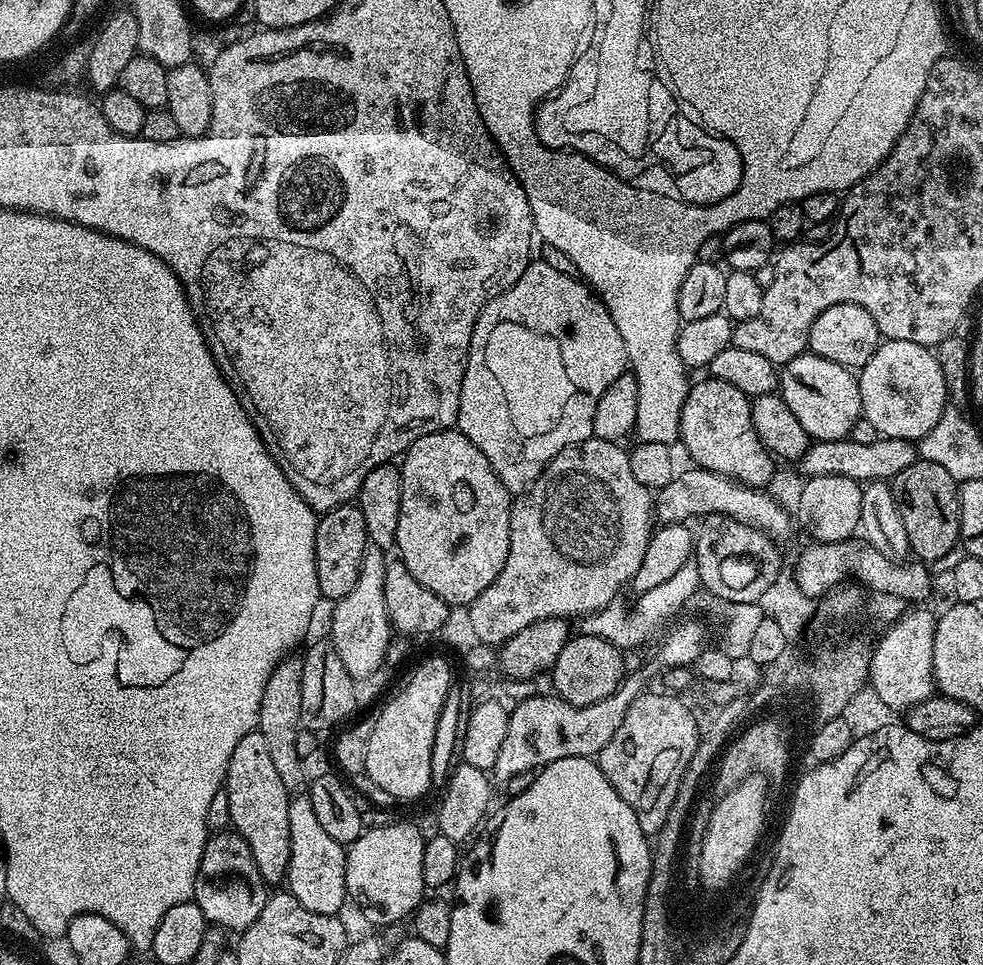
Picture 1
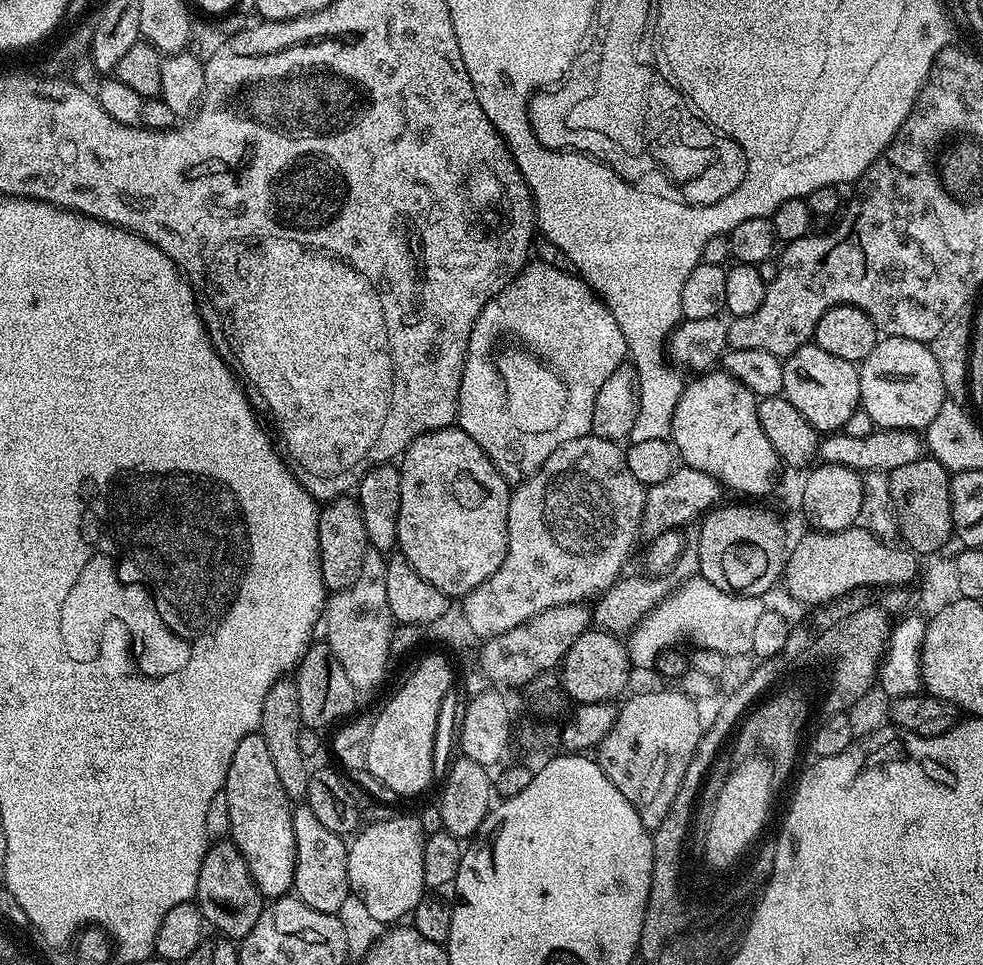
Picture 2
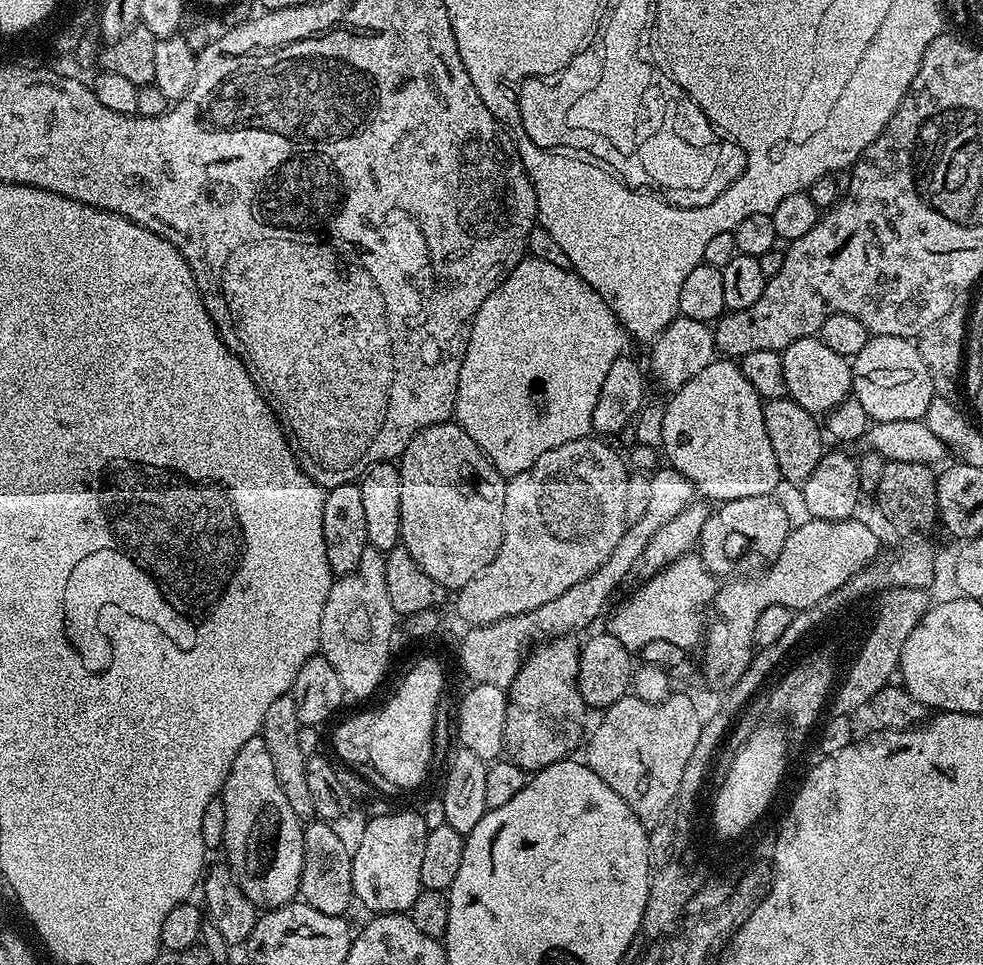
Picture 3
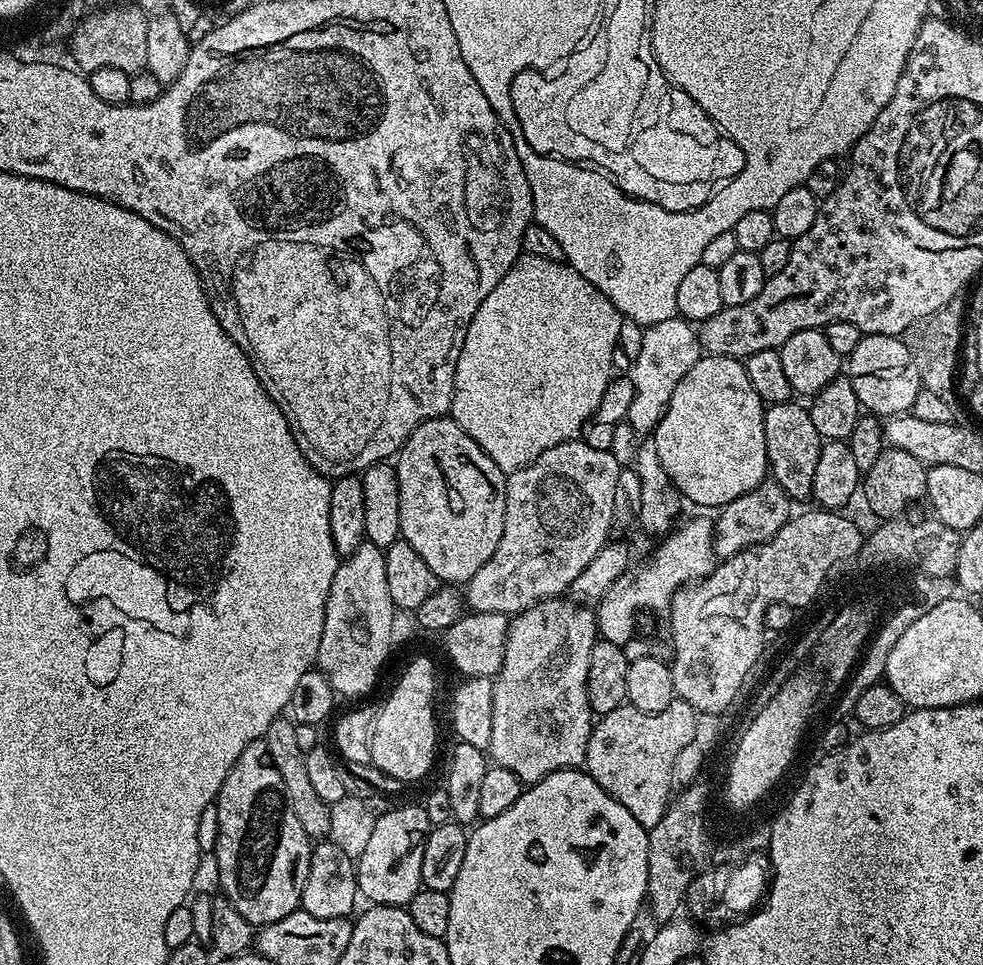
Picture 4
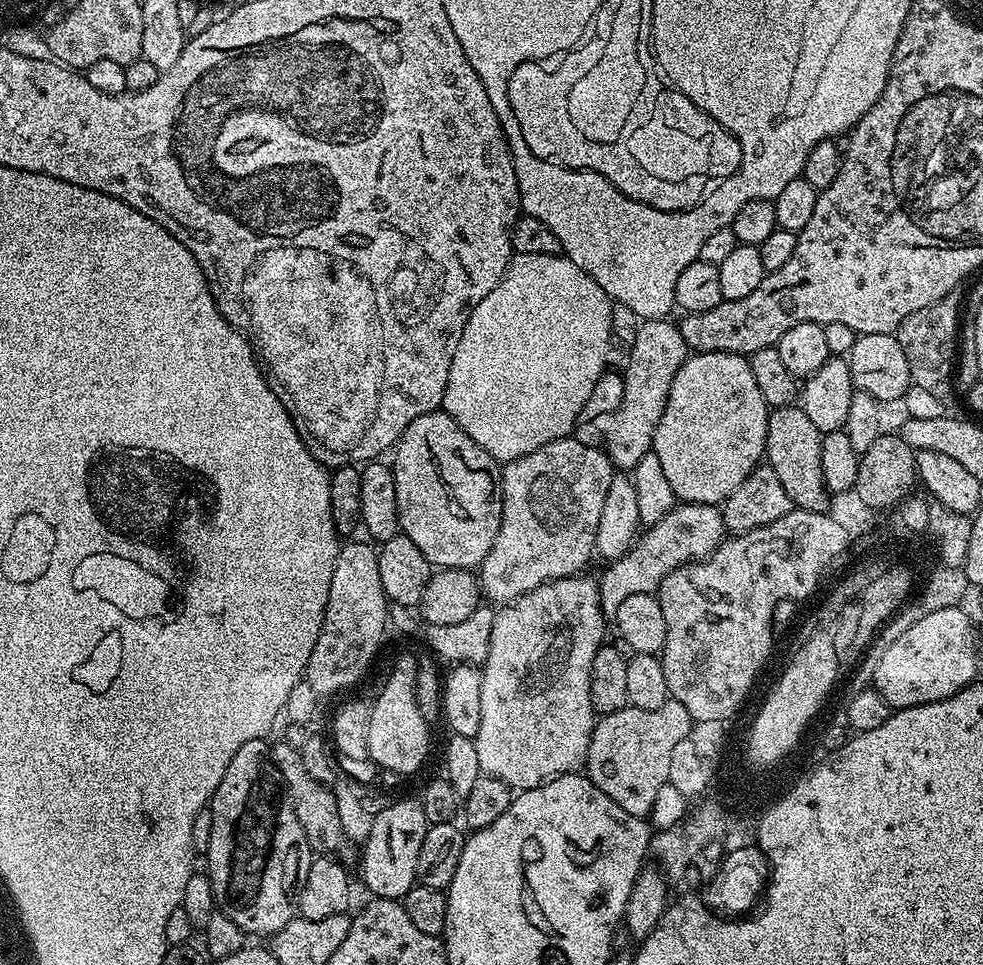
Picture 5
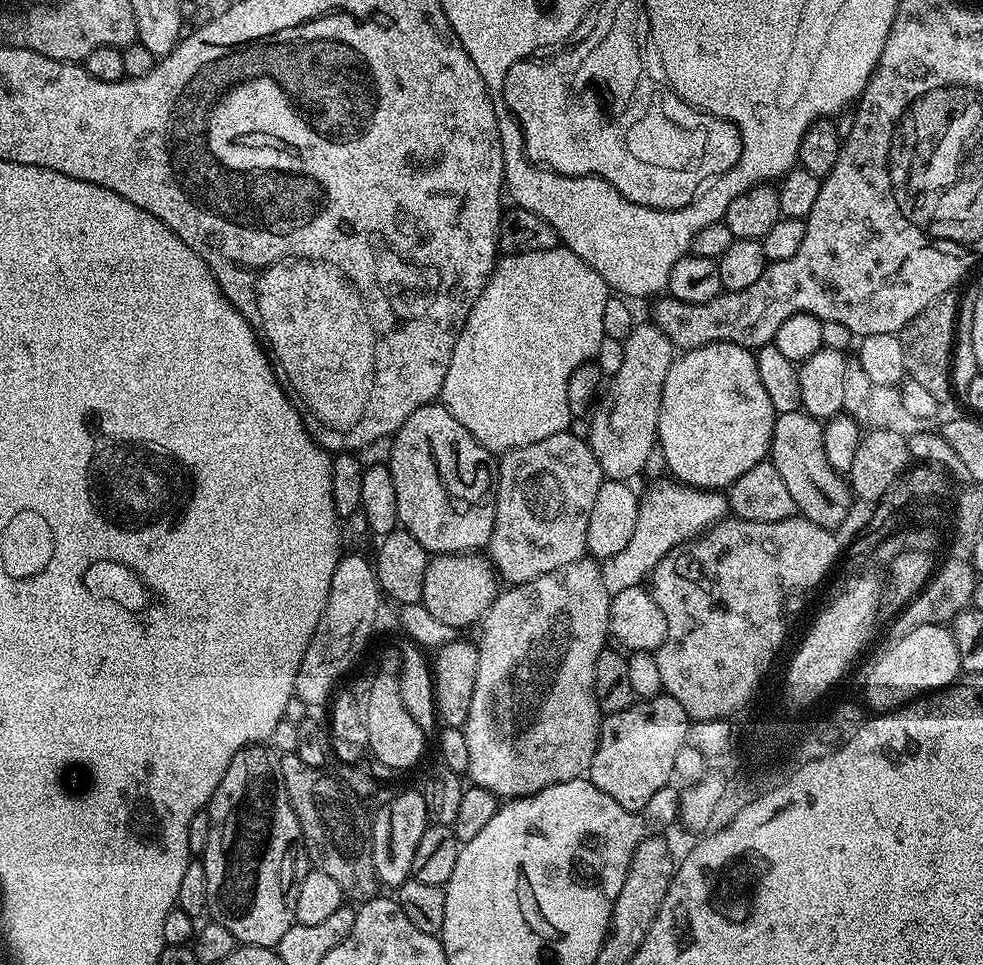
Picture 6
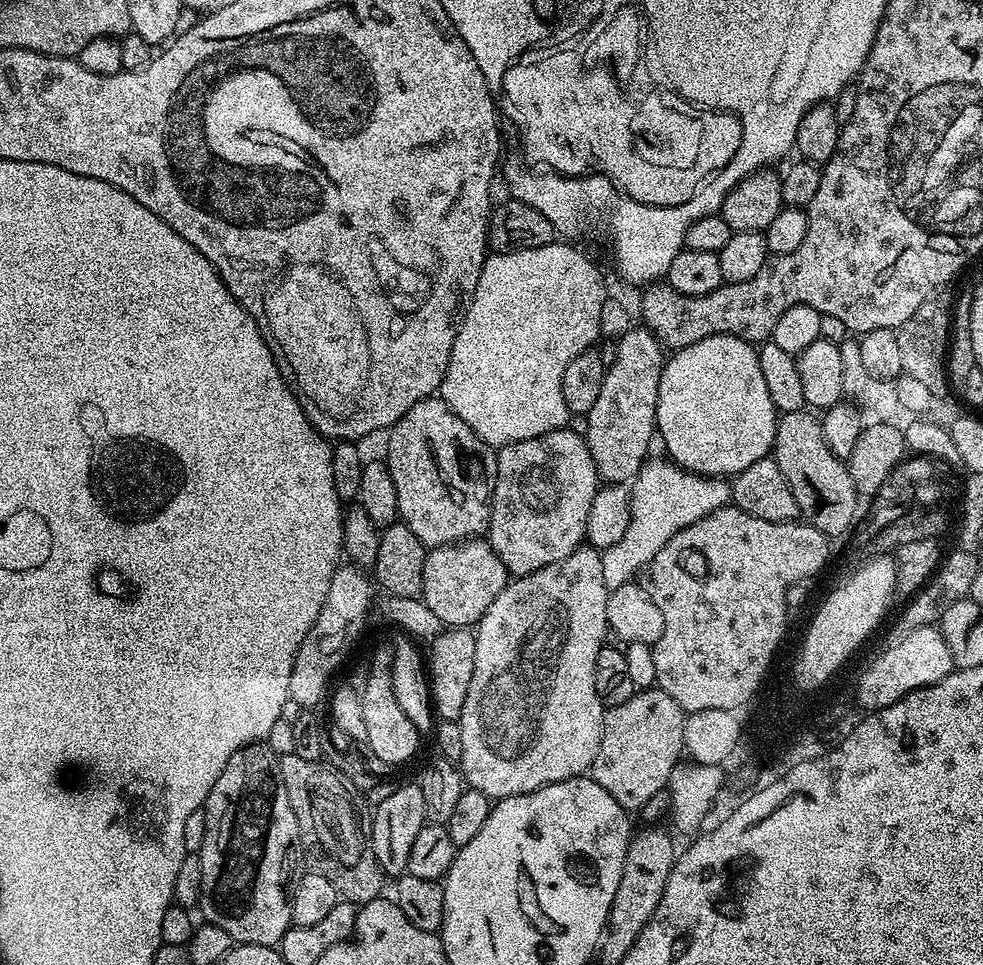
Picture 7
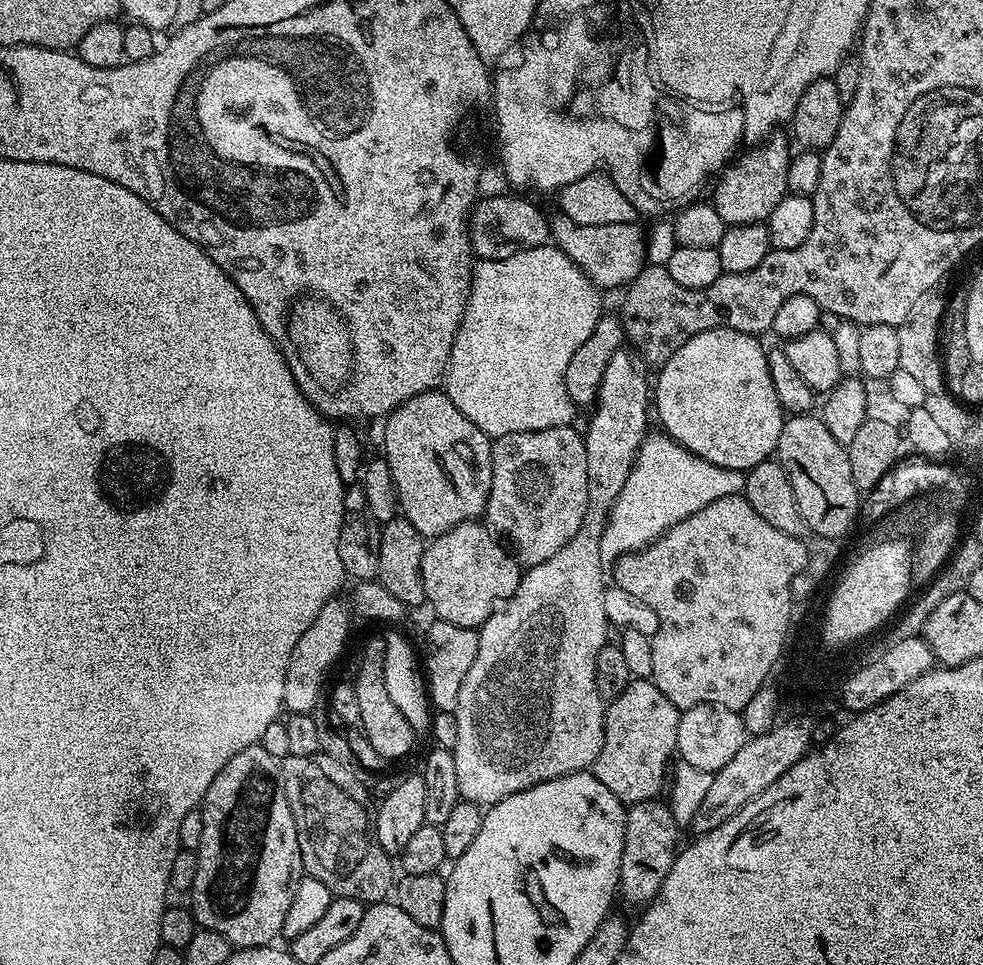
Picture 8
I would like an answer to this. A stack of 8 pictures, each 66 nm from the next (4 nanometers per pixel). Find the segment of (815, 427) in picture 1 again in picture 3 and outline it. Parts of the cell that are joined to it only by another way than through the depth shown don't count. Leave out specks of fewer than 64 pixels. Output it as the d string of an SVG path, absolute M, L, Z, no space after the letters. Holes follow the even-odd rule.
M819 335L798 338L798 342L790 342L790 346L784 348L780 357L782 358L782 374L786 374L788 396L794 402L798 402L798 406L810 410L813 414L827 414L838 407L843 400L849 399L852 391L852 365L849 357L834 354L834 350L830 350L830 346L826 346L826 342L822 342Z

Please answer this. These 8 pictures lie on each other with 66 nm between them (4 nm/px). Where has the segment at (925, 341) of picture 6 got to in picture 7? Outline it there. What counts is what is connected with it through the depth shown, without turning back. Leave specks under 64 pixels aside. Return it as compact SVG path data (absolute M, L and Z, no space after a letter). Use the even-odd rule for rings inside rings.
M944 285L938 291L923 300L918 309L898 328L895 333L898 338L898 350L901 352L902 374L915 378L929 388L931 398L931 419L937 424L951 427L960 415L959 401L952 396L952 387L947 378L947 346L951 337L952 305L955 303L955 293L949 285Z

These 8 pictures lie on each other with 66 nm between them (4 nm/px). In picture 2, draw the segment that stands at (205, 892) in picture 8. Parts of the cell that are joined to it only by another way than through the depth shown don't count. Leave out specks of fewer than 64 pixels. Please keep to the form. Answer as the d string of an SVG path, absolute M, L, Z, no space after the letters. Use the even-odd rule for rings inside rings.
M259 731L251 732L238 742L222 794L230 810L230 839L242 854L260 895L265 898L289 895L293 891L296 869L296 839L292 821L294 804L286 790L282 790L282 782L278 782L266 738Z

